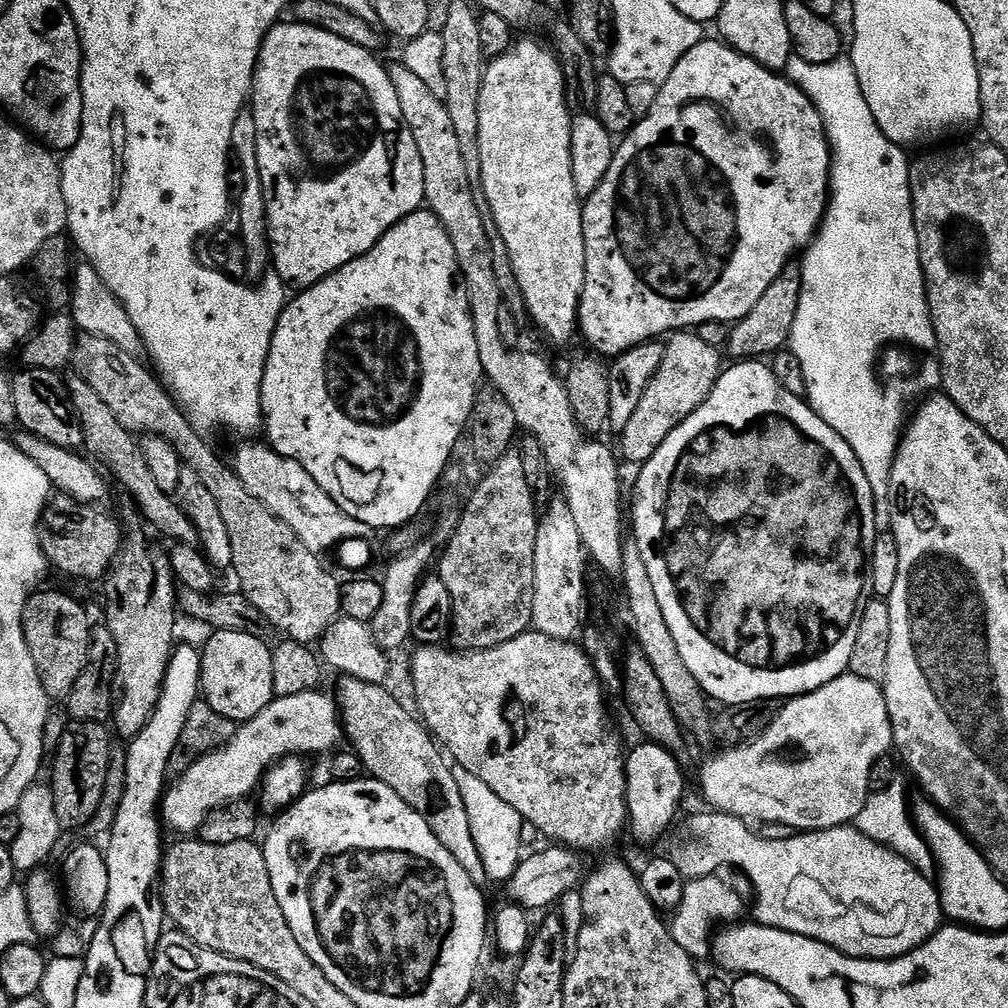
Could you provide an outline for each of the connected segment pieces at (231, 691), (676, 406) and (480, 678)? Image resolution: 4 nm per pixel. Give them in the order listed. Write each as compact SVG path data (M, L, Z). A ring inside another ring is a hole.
M226 628L211 633L208 645L200 652L200 691L203 703L209 704L222 718L243 722L270 706L277 695L274 682L272 648L264 645L252 630Z
M677 330L667 337L662 362L658 366L654 378L646 386L646 394L642 394L642 402L638 402L638 410L634 410L630 422L626 422L626 426L619 433L620 448L630 463L636 464L635 466L643 466L656 453L658 446L662 446L662 442L666 442L670 430L677 428L690 413L698 410L698 406L702 406L702 402L712 392L712 388L721 374L720 354L717 348L702 342L700 335L692 330Z
M529 630L508 642L502 642L493 648L478 648L475 650L455 650L451 652L448 646L420 646L412 656L412 692L416 695L416 704L420 707L419 715L433 737L442 745L443 751L459 767L470 770L502 802L510 802L514 810L529 825L532 824L540 832L549 836L549 841L567 846L573 850L585 850L584 848L596 848L607 840L612 840L620 831L625 831L628 820L628 773L626 771L626 756L620 753L620 744L616 741L614 733L608 729L608 716L604 713L605 689L602 681L596 674L596 666L592 663L591 655L576 645L576 642L567 640L555 640L546 634L535 630Z

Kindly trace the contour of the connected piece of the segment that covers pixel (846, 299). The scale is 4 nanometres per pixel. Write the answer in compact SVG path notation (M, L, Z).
M792 55L788 59L786 75L793 84L807 94L816 103L816 108L820 111L820 117L824 120L824 130L828 133L828 142L832 153L832 166L830 169L830 199L824 214L823 221L812 241L803 253L804 264L802 263L802 290L800 291L800 301L798 302L798 314L794 318L794 326L790 337L792 352L796 355L796 360L800 363L800 372L804 375L804 380L808 383L806 399L812 405L814 411L830 426L843 440L848 443L850 450L862 462L862 470L866 473L866 479L870 481L870 490L874 494L876 503L876 531L877 533L886 532L892 526L892 497L890 496L890 474L894 466L896 451L902 439L902 433L906 428L906 421L910 416L910 409L913 407L912 401L917 395L918 390L902 390L902 378L898 382L888 380L886 376L874 372L872 358L876 352L882 350L884 354L884 344L888 348L896 348L896 336L926 336L930 342L936 342L936 331L932 325L932 315L928 305L928 287L924 281L924 271L920 261L920 251L918 250L918 230L914 226L914 210L912 209L912 191L910 190L910 156L901 145L890 142L878 122L874 122L874 114L870 112L870 105L866 103L866 98L862 94L862 86L858 82L858 74L854 70L851 59L841 58L831 60L825 64L815 64L809 60L804 60L801 56Z

